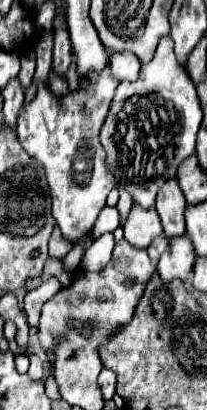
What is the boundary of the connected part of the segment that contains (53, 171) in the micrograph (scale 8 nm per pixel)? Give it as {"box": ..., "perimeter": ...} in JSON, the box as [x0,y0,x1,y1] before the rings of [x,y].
{"box":[17,67,119,247],"perimeter":[[[109,67],[103,69],[103,73],[91,75],[87,91],[69,93],[61,101],[55,99],[47,87],[39,85],[37,97],[19,111],[17,139],[29,157],[43,165],[53,201],[53,217],[63,237],[71,241],[73,247],[77,247],[83,237],[91,235],[93,223],[105,207],[109,191],[115,187],[115,179],[107,175],[105,169],[105,151],[99,147],[99,129],[117,85],[119,83],[111,79]]]}

